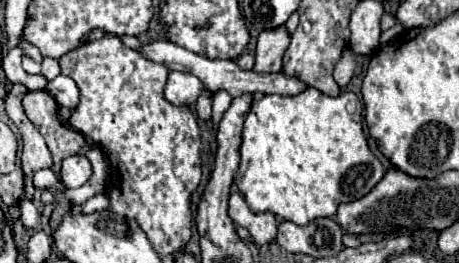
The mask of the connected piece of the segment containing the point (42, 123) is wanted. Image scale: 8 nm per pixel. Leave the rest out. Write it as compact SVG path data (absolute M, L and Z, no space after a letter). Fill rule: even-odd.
M43 90L27 92L27 96L23 98L23 108L25 108L25 114L29 116L29 120L35 124L35 128L47 140L47 146L53 156L51 170L55 174L59 174L61 162L67 156L77 154L81 150L81 146L85 144L85 138L79 132L75 132L59 122L59 118L57 118L59 106Z

